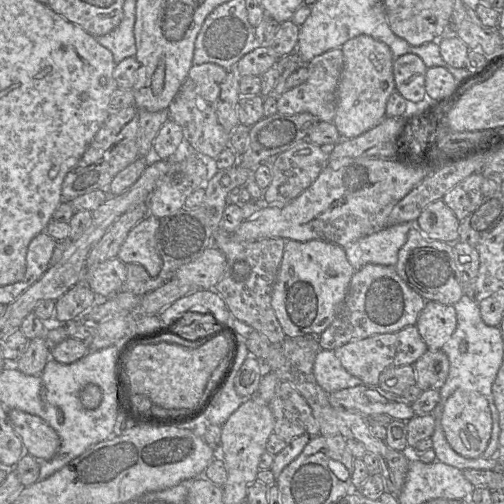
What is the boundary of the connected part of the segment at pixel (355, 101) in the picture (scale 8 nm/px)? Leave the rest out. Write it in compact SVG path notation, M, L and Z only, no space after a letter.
M359 35L342 46L344 67L337 88L336 113L333 120L342 139L356 138L371 130L386 117L386 105L396 91L393 74L394 56L383 42Z

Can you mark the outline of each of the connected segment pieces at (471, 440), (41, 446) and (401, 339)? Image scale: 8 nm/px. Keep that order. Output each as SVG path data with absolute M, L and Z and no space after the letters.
M456 389L444 405L441 425L447 442L455 452L471 459L481 457L492 434L492 417L488 400L478 392Z
M17 409L7 410L10 424L29 455L37 460L50 460L57 454L60 439L51 426L36 415Z
M413 325L394 333L351 341L333 351L349 374L359 378L365 385L377 386L379 377L386 368L413 365L427 350L418 328Z

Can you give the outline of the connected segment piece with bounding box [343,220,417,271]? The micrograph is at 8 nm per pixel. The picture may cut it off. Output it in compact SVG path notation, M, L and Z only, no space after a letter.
M417 220L415 222L393 225L346 245L343 248L349 263L355 271L367 264L395 267L398 261L399 250L406 243L409 230L415 226L417 226Z

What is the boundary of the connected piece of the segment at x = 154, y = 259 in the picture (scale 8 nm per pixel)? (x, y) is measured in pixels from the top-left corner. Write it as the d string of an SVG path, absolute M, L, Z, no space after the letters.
M147 215L128 233L117 258L124 264L140 264L151 277L156 277L162 268L162 260L156 249L156 234L160 219Z

